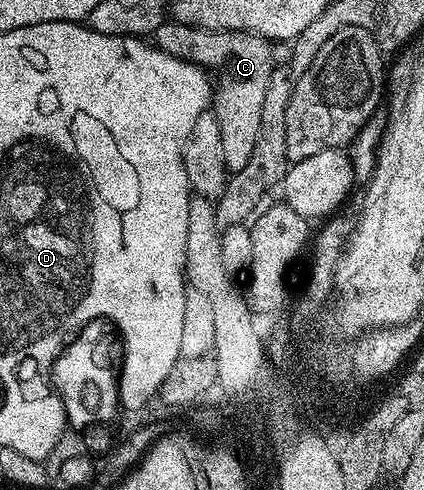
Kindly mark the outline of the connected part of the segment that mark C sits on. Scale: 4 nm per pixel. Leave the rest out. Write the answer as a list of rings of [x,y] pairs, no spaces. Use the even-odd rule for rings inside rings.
[[[174,19],[164,21],[161,27],[155,29],[153,41],[158,49],[177,59],[200,65],[208,71],[219,69],[219,81],[217,77],[217,84],[213,89],[213,112],[221,127],[221,148],[225,150],[228,170],[245,167],[245,163],[249,163],[249,155],[253,155],[253,146],[257,144],[257,127],[261,127],[261,102],[265,99],[265,87],[269,87],[269,75],[273,68],[272,42],[255,33],[234,33],[228,29],[198,29],[192,25],[182,25]]]

